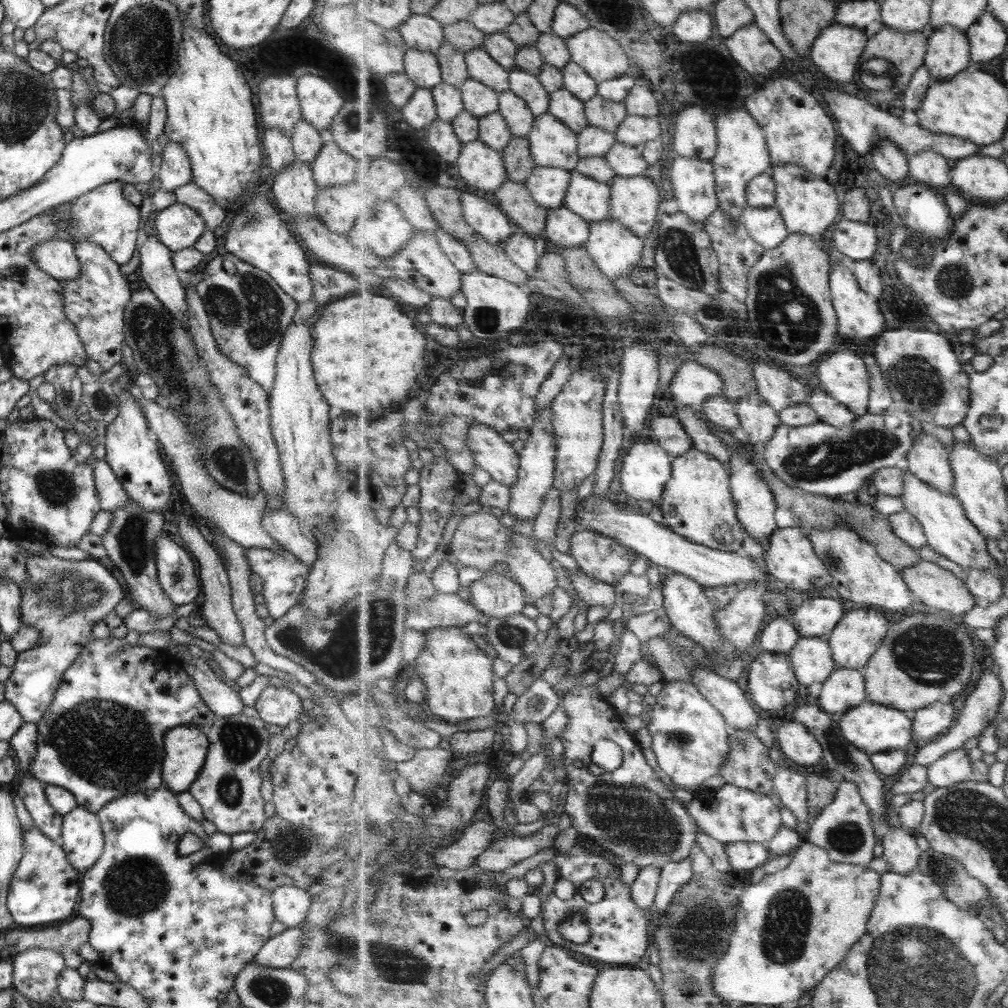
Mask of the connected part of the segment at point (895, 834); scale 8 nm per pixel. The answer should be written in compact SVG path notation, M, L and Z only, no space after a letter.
M890 826L882 838L877 858L872 860L869 867L879 874L886 872L905 874L918 868L922 852L917 846L915 832L903 826Z

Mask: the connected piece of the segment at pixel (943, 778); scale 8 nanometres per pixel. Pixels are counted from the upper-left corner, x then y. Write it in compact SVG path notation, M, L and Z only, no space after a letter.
M966 747L954 750L928 766L929 782L938 789L973 781L973 765Z

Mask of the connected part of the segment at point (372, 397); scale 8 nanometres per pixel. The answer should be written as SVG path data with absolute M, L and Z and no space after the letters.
M361 290L353 292L343 300L323 308L319 320L313 324L313 348L311 348L311 366L317 388L331 406L339 406L345 412L361 414L367 418L379 419L389 412L401 410L399 406L409 396L411 388L417 384L417 376L425 366L425 348L427 340L421 330L417 330L413 318L401 312L401 304L385 298L385 292L379 290Z

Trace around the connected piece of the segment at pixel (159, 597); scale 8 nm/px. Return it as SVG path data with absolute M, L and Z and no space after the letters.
M126 496L123 507L113 509L109 512L112 515L110 525L106 533L102 535L101 544L106 550L107 557L120 570L121 576L125 579L127 590L137 608L149 614L151 624L156 618L170 614L176 606L161 591L157 583L157 574L154 563L154 542L156 536L162 534L164 512L147 511L137 507L128 496Z

